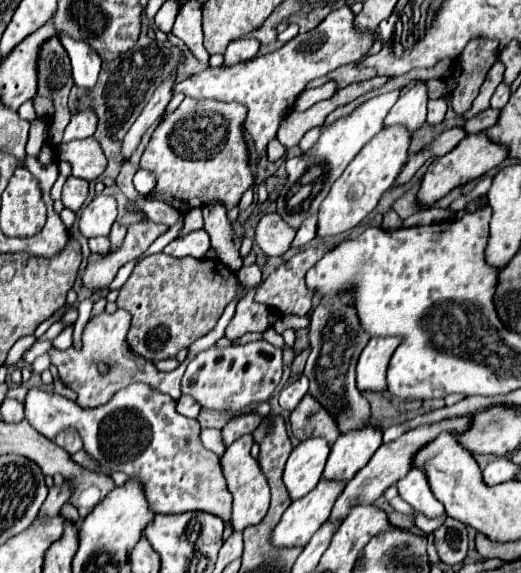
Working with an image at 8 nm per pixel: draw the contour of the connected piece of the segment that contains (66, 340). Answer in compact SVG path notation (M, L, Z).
M73 325L67 326L53 341L54 347L64 350L73 344Z

